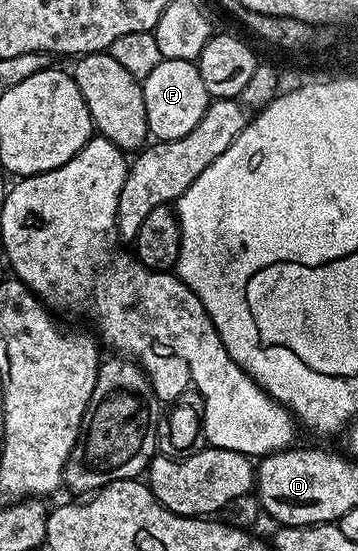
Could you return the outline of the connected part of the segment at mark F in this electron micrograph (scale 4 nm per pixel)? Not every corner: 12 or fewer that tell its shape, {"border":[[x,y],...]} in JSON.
{"border":[[165,58],[142,83],[147,132],[181,140],[209,95],[195,62]]}

